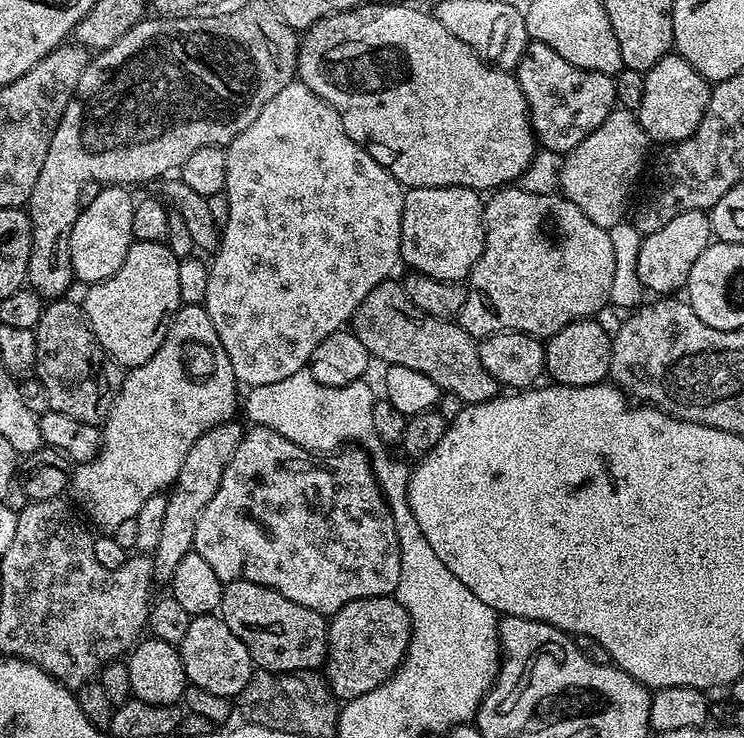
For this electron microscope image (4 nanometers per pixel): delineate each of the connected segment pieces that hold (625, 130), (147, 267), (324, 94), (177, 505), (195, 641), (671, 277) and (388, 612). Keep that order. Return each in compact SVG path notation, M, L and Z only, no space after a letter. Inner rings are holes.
M617 107L591 132L572 152L563 157L560 167L559 191L590 218L603 228L612 229L625 219L628 208L628 195L644 168L650 141L642 130L640 117L635 111ZM624 211L625 216L624 216Z
M138 240L129 246L126 262L110 278L87 285L85 292L88 293L82 299L84 316L98 342L121 369L131 370L154 358L166 321L180 309L180 261L181 257L171 252L167 243Z
M366 2L357 8L322 18L317 24L310 25L299 41L296 76L299 83L305 84L336 111L338 118L342 118L342 126L350 139L364 147L405 189L458 186L475 188L477 192L484 194L519 181L538 151L536 133L532 130L532 117L528 114L528 103L515 75L511 71L492 67L473 48L466 46L466 42L458 42L458 38L454 38L454 34L450 34L450 30L446 30L446 26L442 26L442 22L431 11L423 12L422 9L411 8L408 4Z
M230 419L224 424L214 426L190 446L190 454L186 454L186 462L182 462L182 470L178 470L176 483L167 493L166 515L162 518L162 534L158 538L158 546L150 553L152 557L152 579L157 585L167 585L174 578L174 570L178 562L188 552L193 551L194 530L198 530L198 518L202 518L202 510L214 498L218 486L222 482L222 474L242 442L246 431L245 425L236 424Z
M219 615L194 616L186 630L186 638L182 638L178 647L191 687L229 698L239 697L240 692L246 690L246 682L250 682L254 671L250 650L242 646L238 634L234 634Z
M707 211L678 214L678 218L670 218L662 230L654 230L654 234L643 237L641 249L638 250L638 278L642 287L652 294L676 294L688 283L690 266L698 262L698 254L713 243L712 222Z
M395 595L346 602L328 620L328 659L322 672L328 675L326 684L332 695L347 702L389 680L404 661L411 637L412 623Z

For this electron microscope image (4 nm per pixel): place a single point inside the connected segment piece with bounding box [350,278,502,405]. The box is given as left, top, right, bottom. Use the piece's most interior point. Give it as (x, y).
(389, 325)

